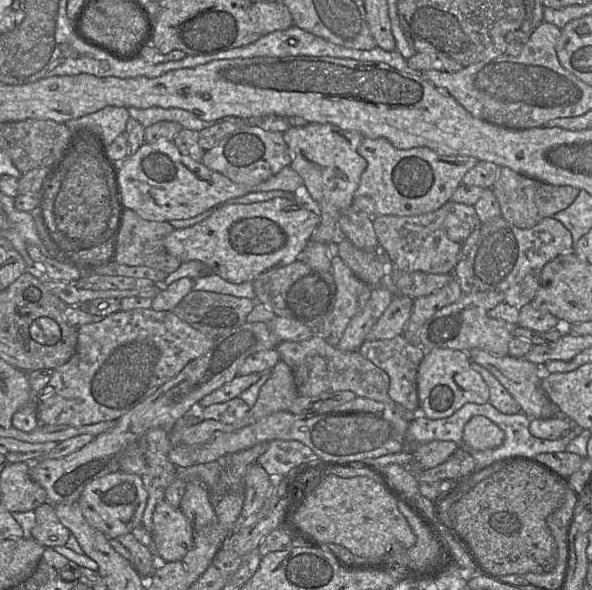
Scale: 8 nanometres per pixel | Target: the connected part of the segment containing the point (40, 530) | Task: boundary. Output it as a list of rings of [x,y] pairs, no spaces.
[[[47,501],[35,509],[35,525],[31,539],[53,548],[65,545],[71,534],[58,519],[54,504]]]

